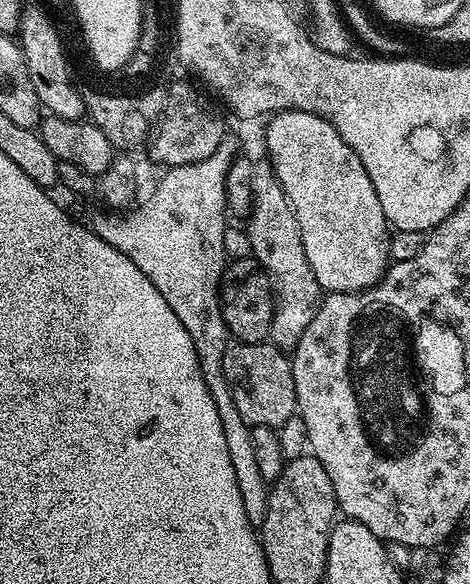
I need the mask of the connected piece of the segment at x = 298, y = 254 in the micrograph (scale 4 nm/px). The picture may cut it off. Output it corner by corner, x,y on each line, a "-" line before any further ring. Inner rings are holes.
254,162
251,189
253,209
247,216
247,230
253,250
252,258
257,259
261,266
258,268
264,269
271,276
277,302
273,308
269,339
275,347
292,349
297,346
299,337
303,337
303,329
311,325
311,317
315,317
323,292
319,281
315,281
315,273
311,273
295,213
284,195
283,185
268,162

